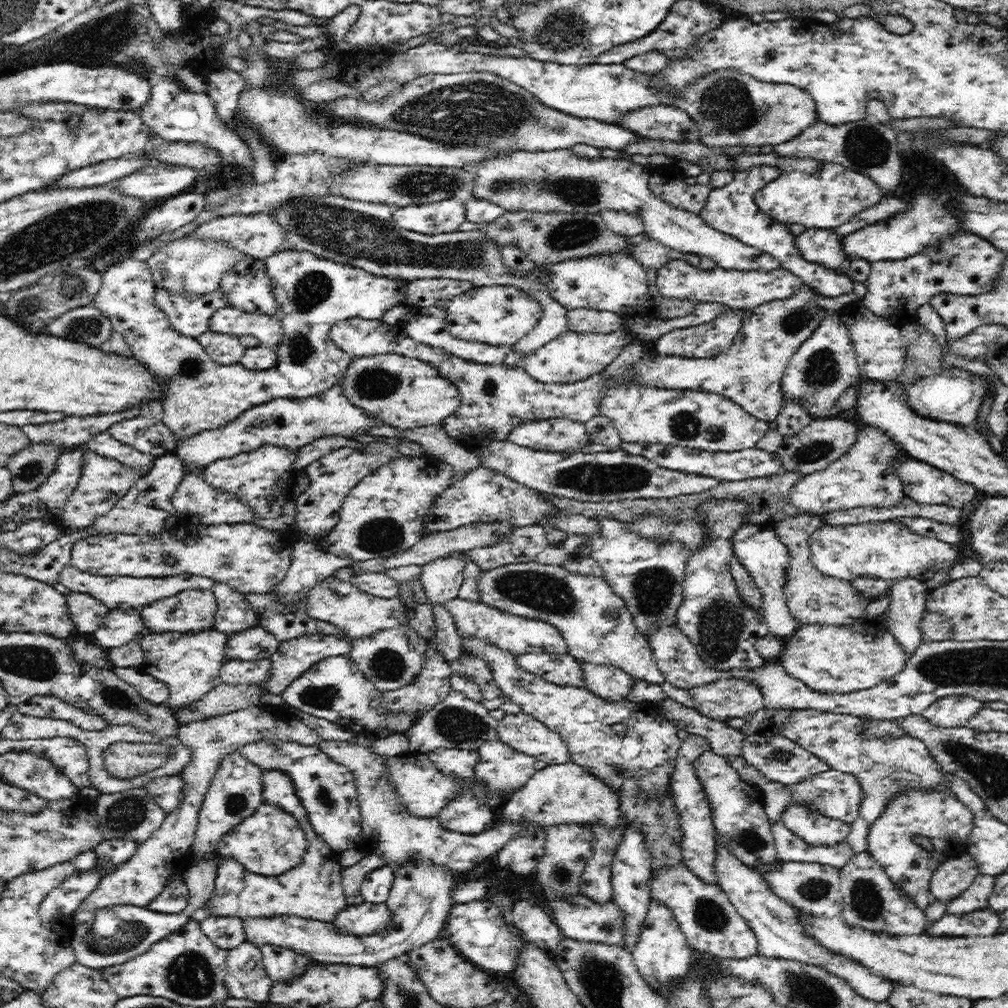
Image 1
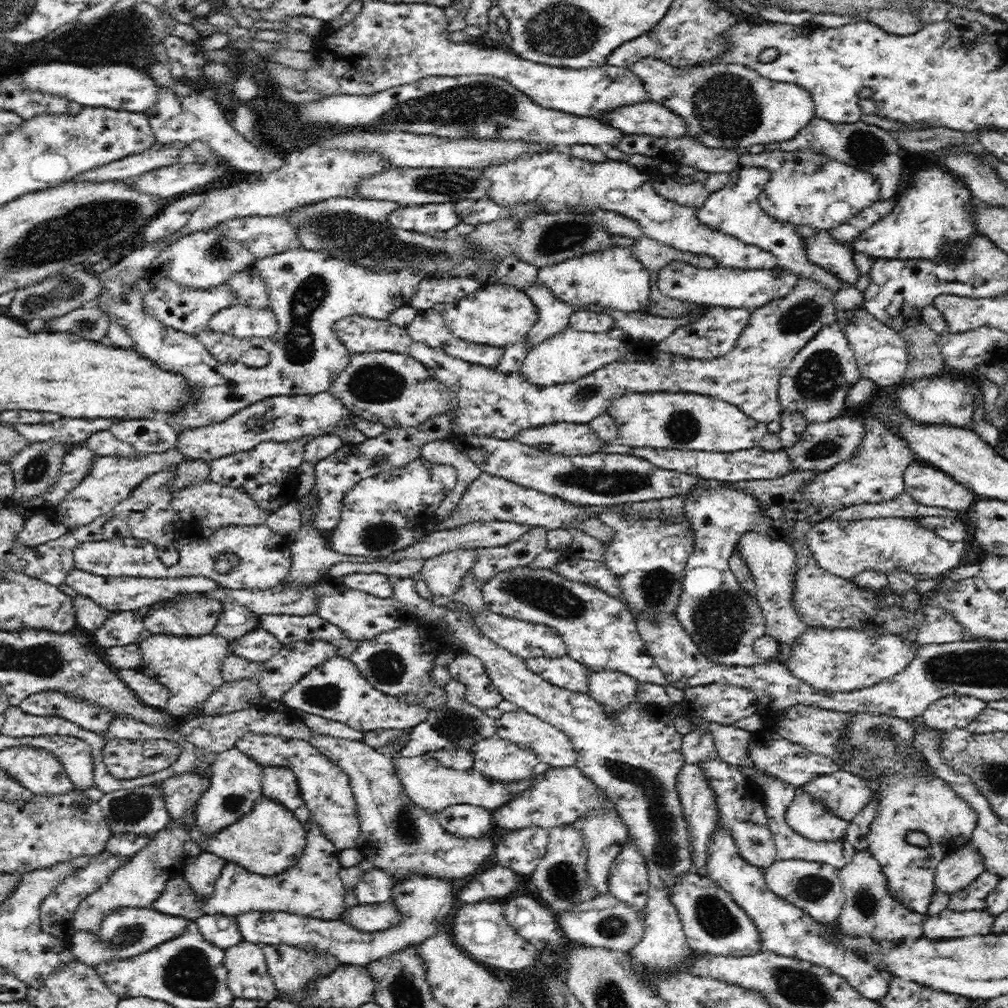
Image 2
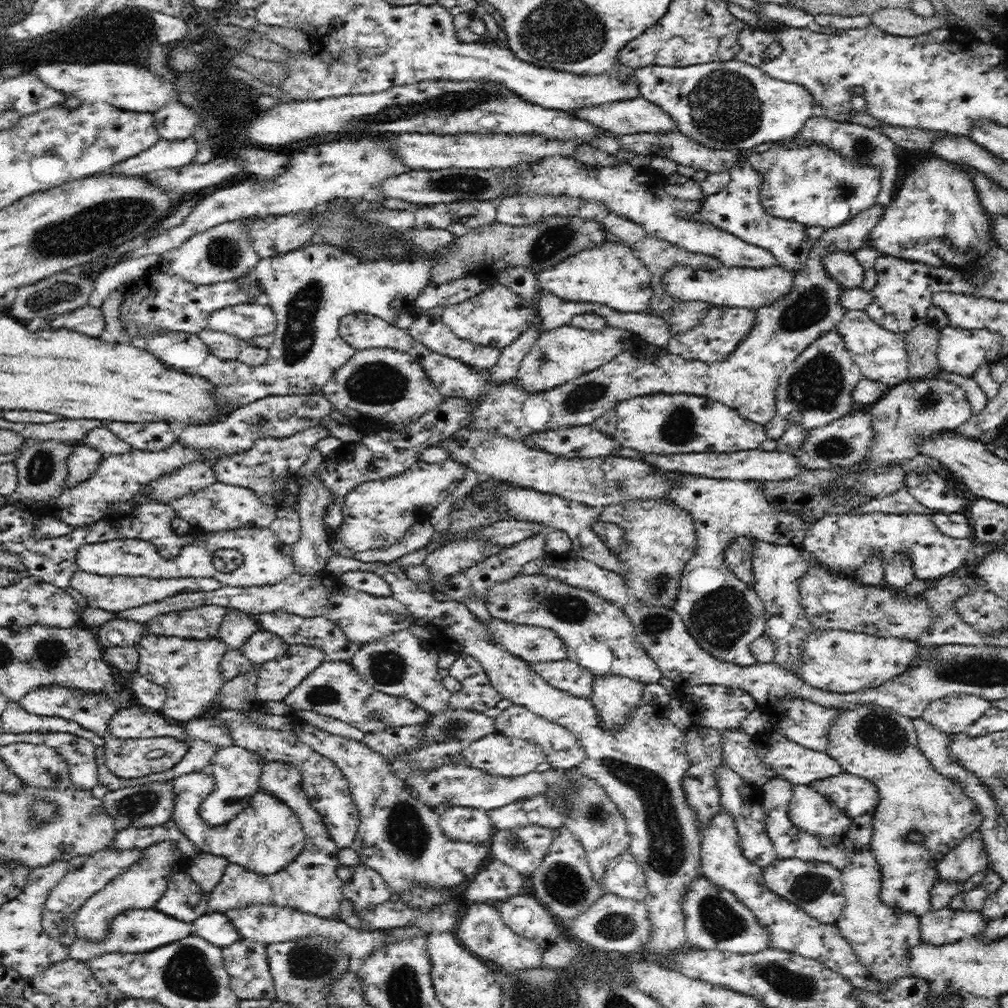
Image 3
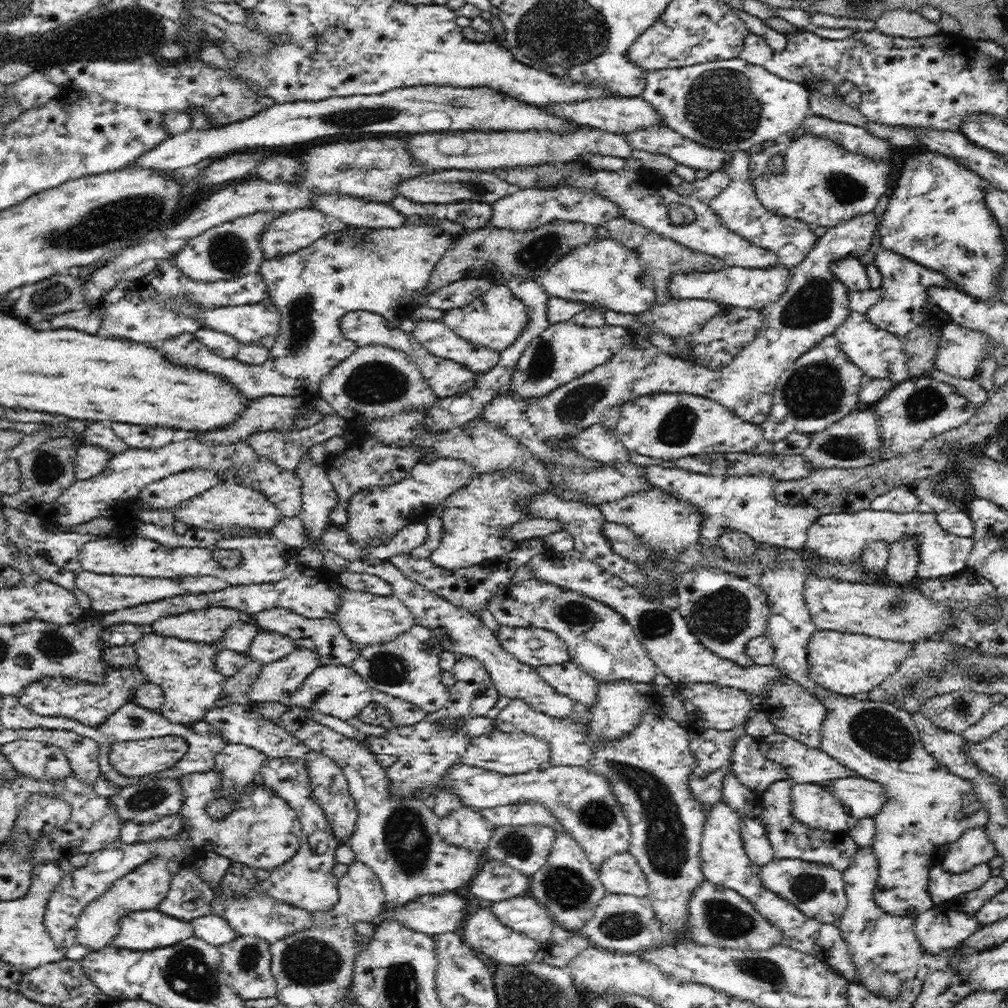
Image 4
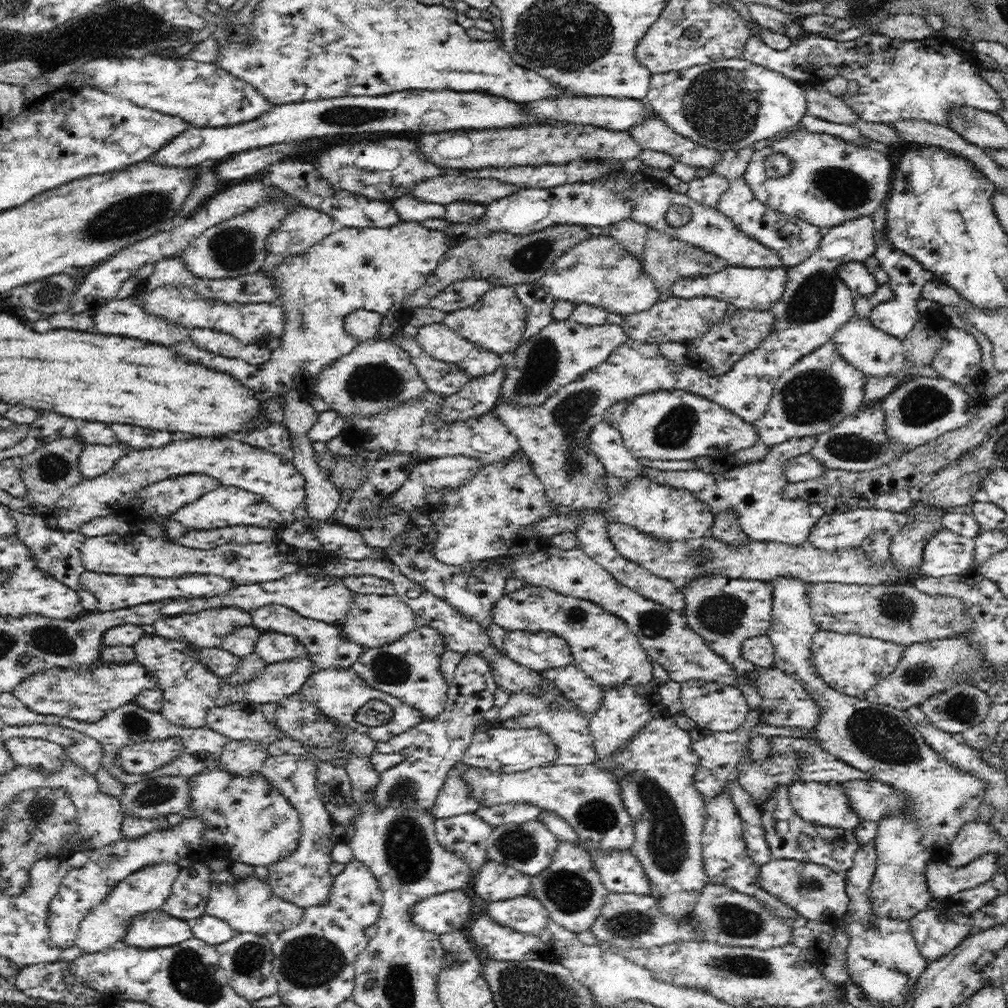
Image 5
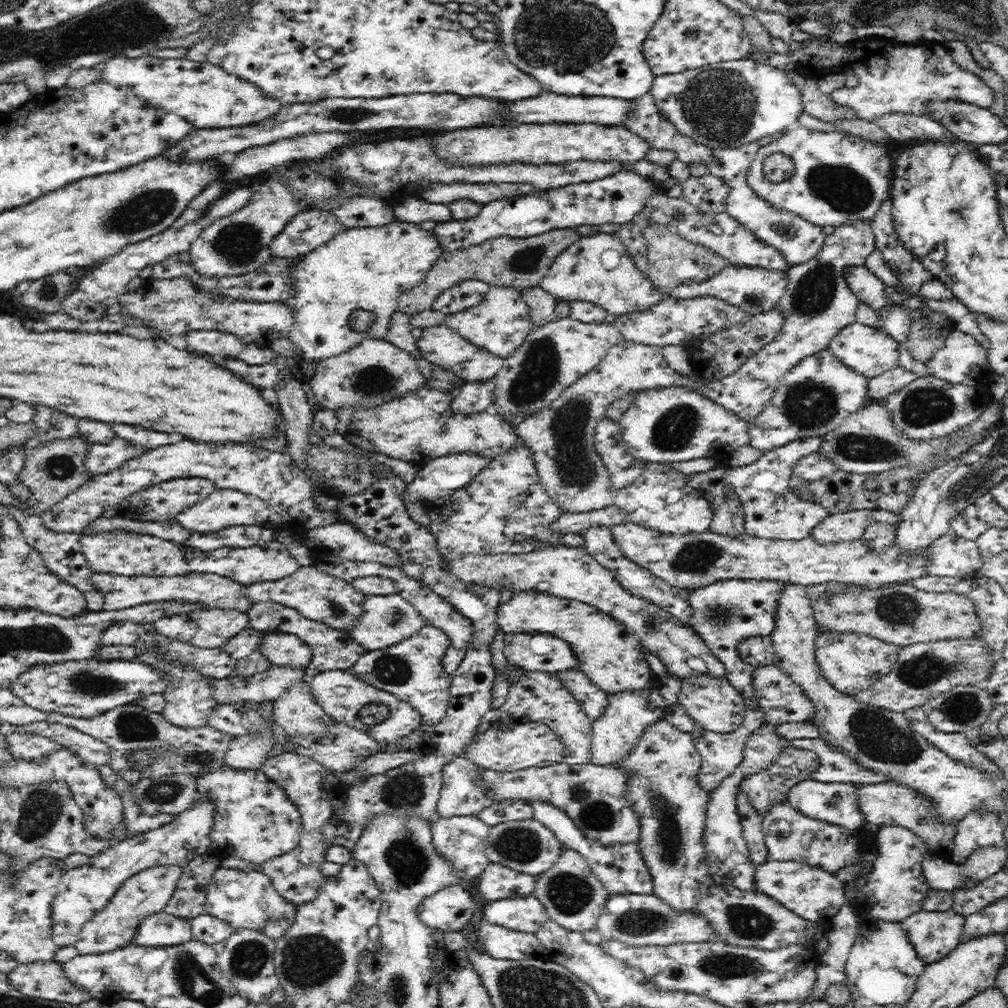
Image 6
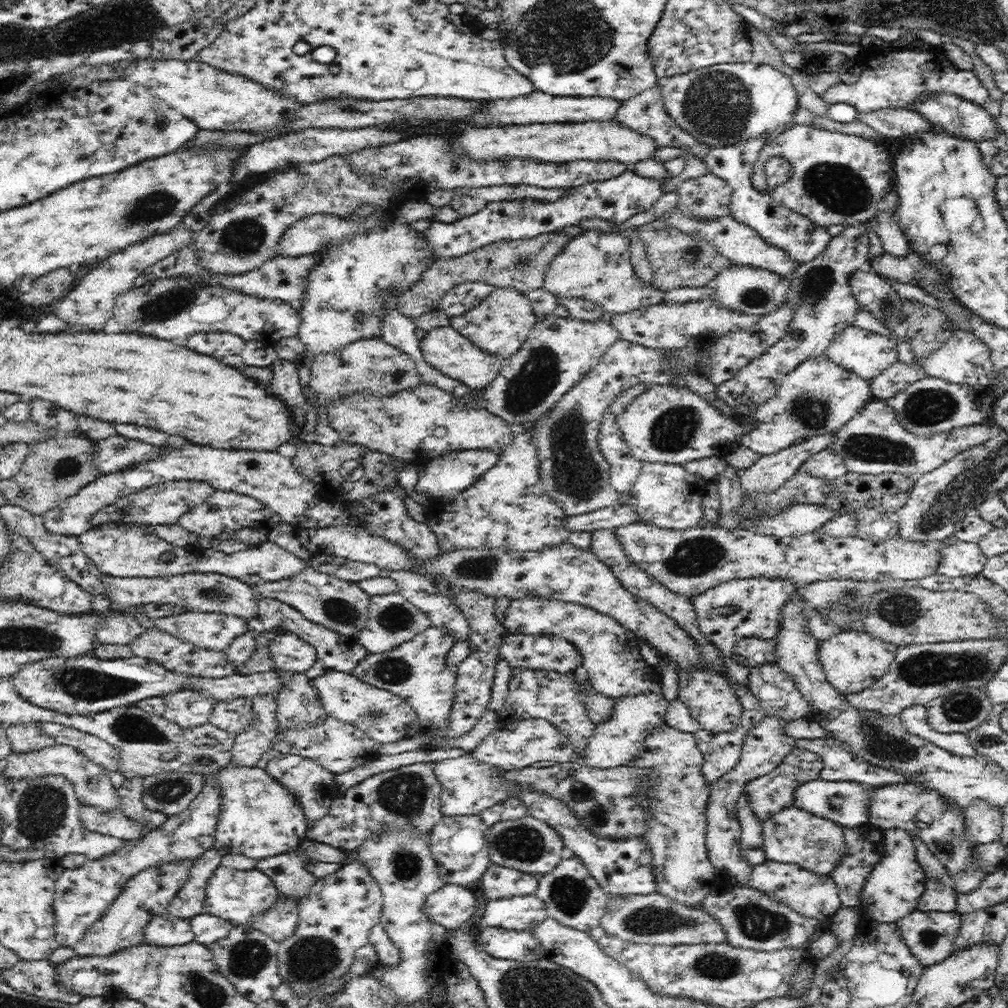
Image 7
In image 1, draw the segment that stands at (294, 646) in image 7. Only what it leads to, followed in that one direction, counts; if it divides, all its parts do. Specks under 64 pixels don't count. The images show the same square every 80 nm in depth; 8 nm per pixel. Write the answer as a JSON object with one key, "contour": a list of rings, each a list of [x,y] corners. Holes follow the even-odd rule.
{"contour":[[[258,625],[246,632],[229,636],[227,658],[246,661],[269,659],[280,646],[274,634]]]}

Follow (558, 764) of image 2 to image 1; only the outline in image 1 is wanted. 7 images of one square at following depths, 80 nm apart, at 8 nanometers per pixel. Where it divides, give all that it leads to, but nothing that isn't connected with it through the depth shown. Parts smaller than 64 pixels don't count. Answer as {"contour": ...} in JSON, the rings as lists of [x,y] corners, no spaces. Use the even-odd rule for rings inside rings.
{"contour":[[[505,714],[497,720],[497,738],[516,750],[547,762],[563,765],[573,762],[568,743],[557,731],[530,714]]]}

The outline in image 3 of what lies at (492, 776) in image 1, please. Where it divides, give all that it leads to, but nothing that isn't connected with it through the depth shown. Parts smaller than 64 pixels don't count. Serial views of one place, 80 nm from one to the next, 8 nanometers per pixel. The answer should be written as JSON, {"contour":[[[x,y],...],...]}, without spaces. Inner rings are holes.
{"contour":[[[499,731],[486,734],[482,738],[478,738],[478,740],[467,743],[460,756],[462,756],[464,763],[474,768],[502,776],[528,774],[528,772],[536,770],[538,764],[547,762],[544,747],[535,740],[531,738],[520,738],[519,736],[510,736]]]}

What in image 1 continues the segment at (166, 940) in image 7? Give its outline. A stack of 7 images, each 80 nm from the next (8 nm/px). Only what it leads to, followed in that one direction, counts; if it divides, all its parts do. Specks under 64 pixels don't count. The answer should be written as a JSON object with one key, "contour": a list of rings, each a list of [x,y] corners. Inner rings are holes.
{"contour":[[[134,905],[117,906],[99,910],[93,927],[84,924],[73,928],[69,946],[75,952],[76,960],[90,968],[104,968],[114,964],[122,964],[130,958],[144,954],[152,945],[166,940],[176,934],[185,924],[190,922],[192,912],[184,909],[178,914],[161,913],[148,907]]]}

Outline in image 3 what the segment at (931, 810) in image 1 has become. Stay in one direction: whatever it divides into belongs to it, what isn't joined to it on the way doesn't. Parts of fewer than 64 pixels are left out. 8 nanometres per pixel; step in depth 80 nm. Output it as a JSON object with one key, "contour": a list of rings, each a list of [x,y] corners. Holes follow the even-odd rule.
{"contour":[[[874,703],[832,707],[836,709],[836,714],[826,728],[826,752],[846,773],[872,781],[881,796],[879,805],[872,814],[873,835],[870,848],[880,867],[878,900],[890,909],[919,917],[933,908],[930,888],[937,870],[936,864],[962,838],[966,838],[973,830],[980,829],[986,817],[982,815],[978,803],[967,793],[963,782],[936,770],[932,761],[924,754],[912,717],[896,712],[889,706]],[[910,834],[920,834],[922,838],[910,840]]]}

